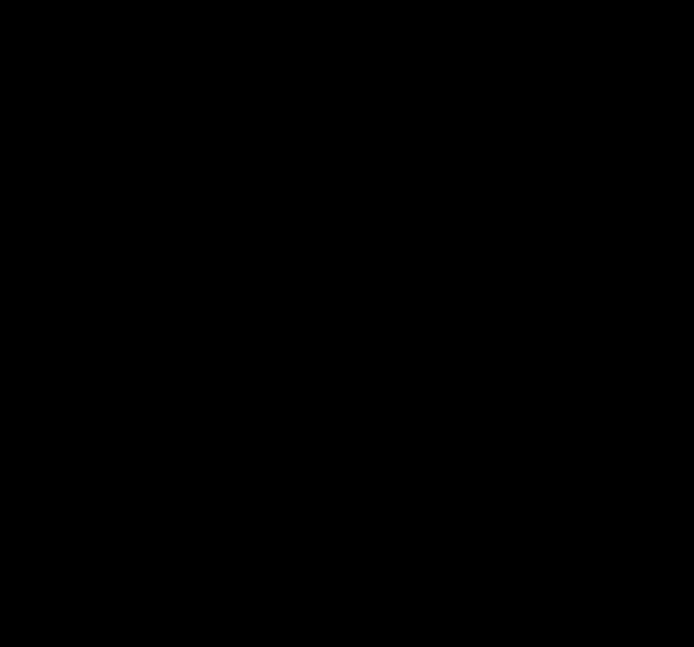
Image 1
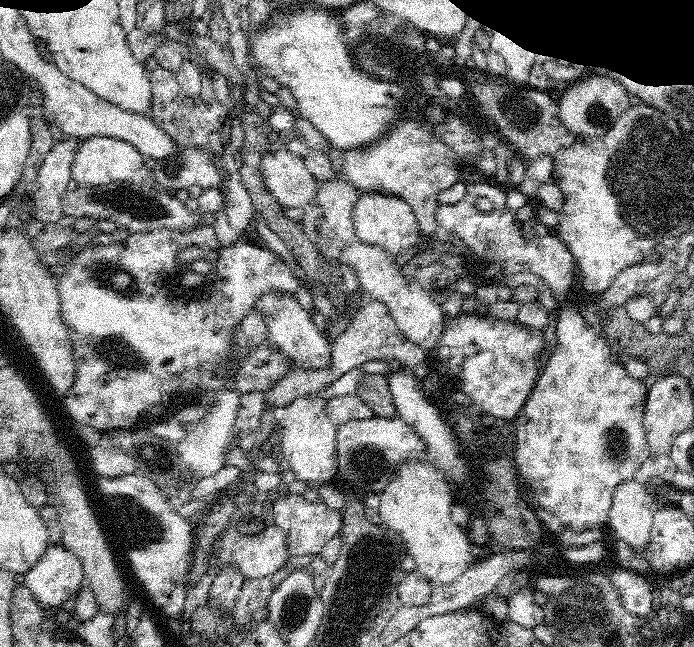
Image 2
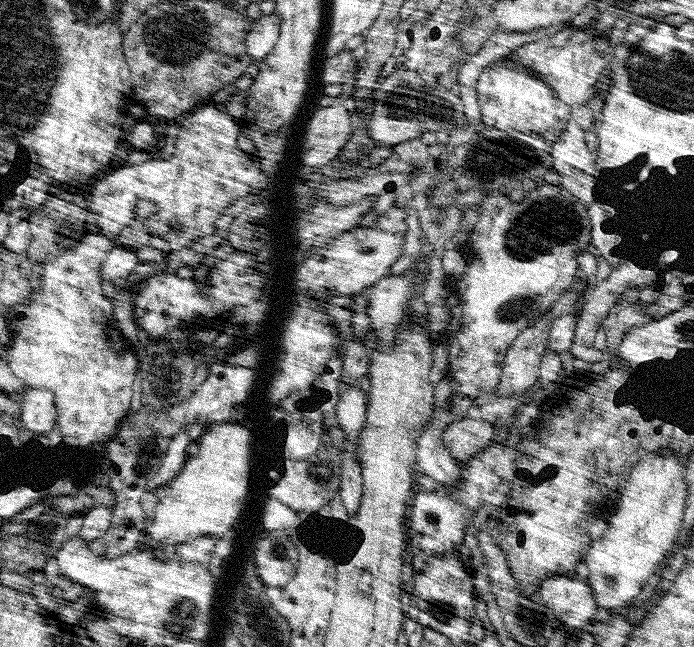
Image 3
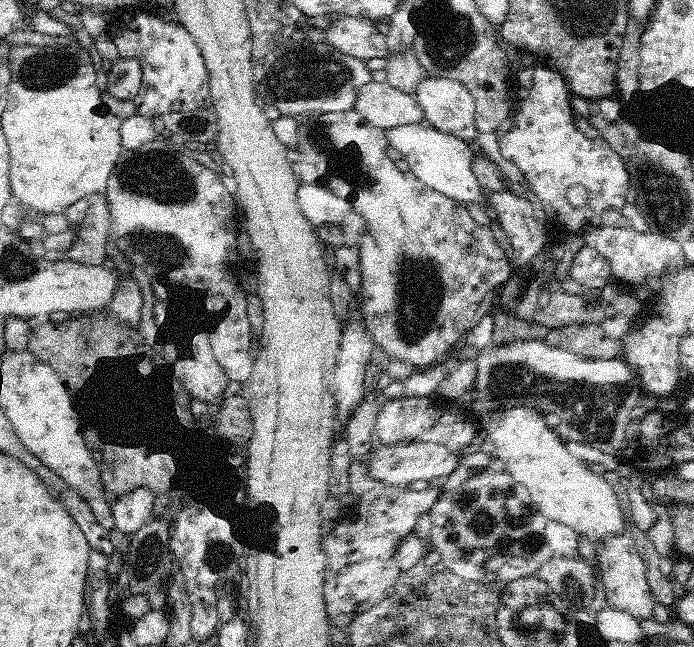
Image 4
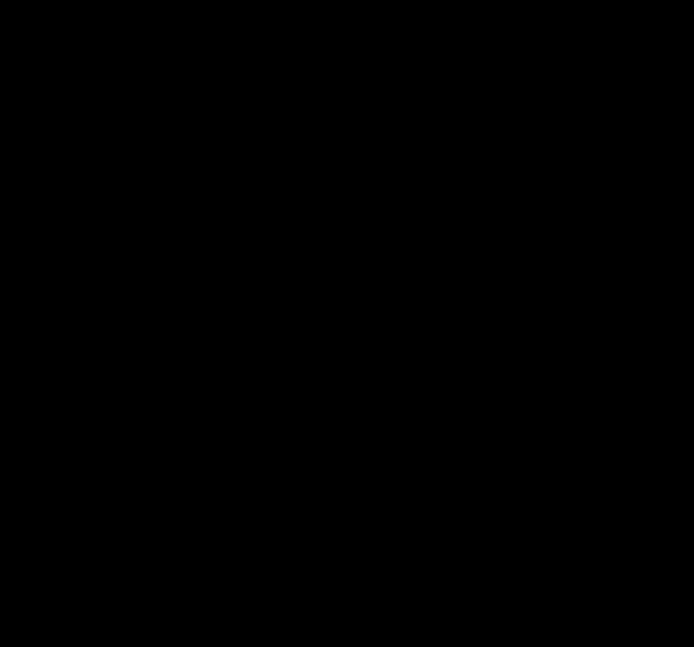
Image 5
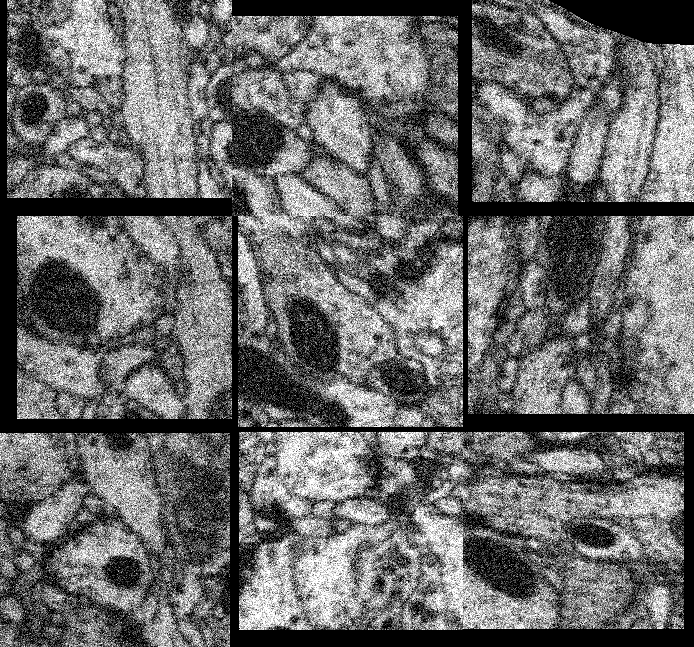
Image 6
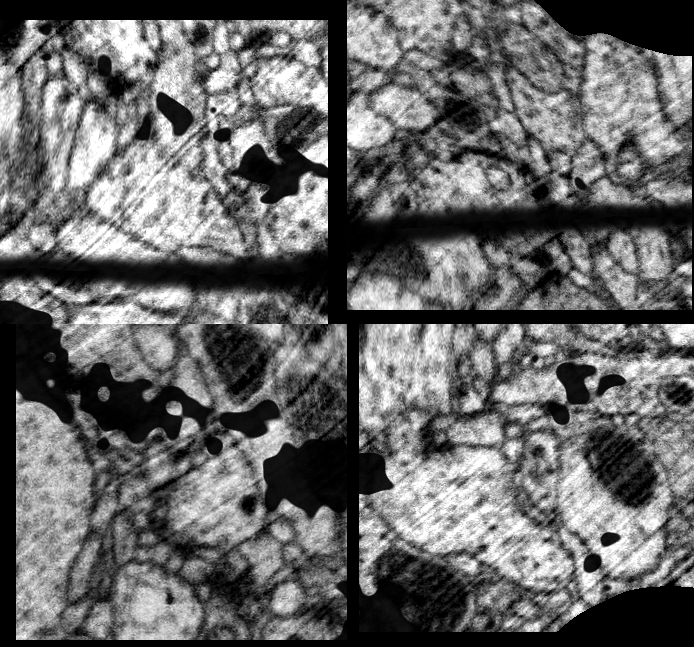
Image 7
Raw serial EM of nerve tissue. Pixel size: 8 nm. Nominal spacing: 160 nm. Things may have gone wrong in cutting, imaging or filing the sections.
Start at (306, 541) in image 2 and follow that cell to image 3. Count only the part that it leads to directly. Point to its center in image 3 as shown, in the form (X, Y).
(295, 442)

